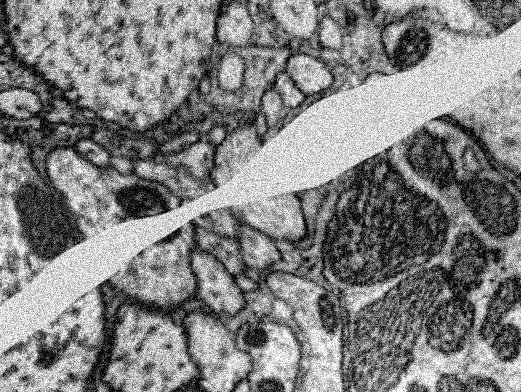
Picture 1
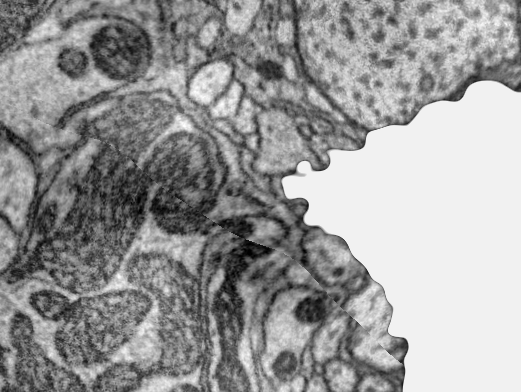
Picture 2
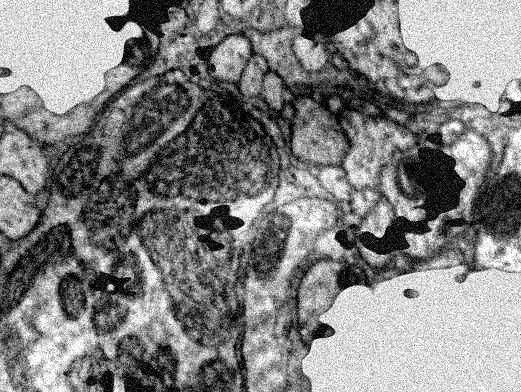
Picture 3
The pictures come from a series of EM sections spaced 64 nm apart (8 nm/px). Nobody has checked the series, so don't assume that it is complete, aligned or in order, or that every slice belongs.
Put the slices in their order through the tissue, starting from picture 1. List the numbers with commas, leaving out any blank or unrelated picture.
1, 3, 2

